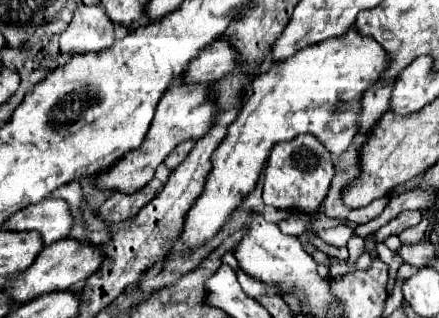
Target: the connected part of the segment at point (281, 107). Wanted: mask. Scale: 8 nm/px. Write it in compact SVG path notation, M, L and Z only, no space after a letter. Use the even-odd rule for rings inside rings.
M351 28L345 36L303 48L289 60L259 74L251 84L251 94L245 98L239 116L211 156L213 170L207 176L203 194L189 210L181 242L191 248L201 246L223 228L245 194L257 184L265 160L277 142L291 140L299 134L313 134L331 150L333 158L343 154L357 134L361 96L379 80L377 76L381 76L387 62L389 56L373 38L365 38Z

